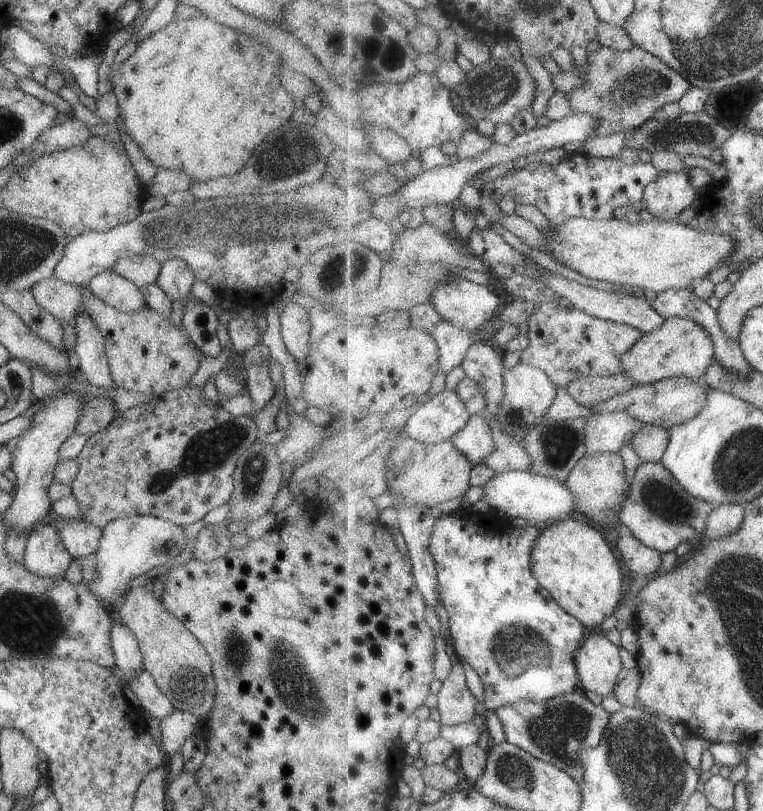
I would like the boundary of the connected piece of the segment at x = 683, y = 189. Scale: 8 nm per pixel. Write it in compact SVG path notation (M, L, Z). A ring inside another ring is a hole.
M686 168L679 172L660 170L657 180L646 186L642 203L657 220L679 222L679 214L698 198L697 191Z

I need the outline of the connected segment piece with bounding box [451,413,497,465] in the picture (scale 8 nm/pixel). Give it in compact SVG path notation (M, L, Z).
M482 413L472 415L465 428L451 438L453 444L465 452L475 465L483 463L497 448L493 428L484 417Z

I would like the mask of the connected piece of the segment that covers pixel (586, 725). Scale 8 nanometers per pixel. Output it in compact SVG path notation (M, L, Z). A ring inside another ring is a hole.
M582 689L543 702L521 700L517 704L507 704L495 714L502 723L507 741L533 754L535 758L557 766L579 784L585 778L585 766L583 760L579 760L579 750L597 746L611 718L609 712L601 706L595 706Z

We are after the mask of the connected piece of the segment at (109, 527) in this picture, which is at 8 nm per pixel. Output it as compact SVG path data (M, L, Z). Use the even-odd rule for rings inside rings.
M133 515L110 520L102 528L101 538L93 556L97 576L91 582L84 582L84 584L87 586L87 590L99 602L105 604L110 611L113 611L119 603L119 596L125 592L125 588L127 588L132 578L140 574L159 572L164 564L179 555L181 550L185 548L186 543L187 536L183 534L182 527L169 522L169 520L163 520L163 518L157 518L151 515Z

